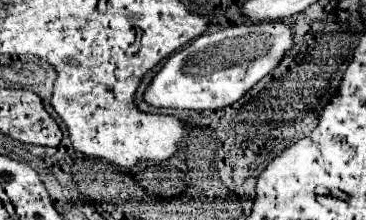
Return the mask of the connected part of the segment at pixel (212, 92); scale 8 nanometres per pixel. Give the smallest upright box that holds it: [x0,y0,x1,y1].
[144,21,294,109]

